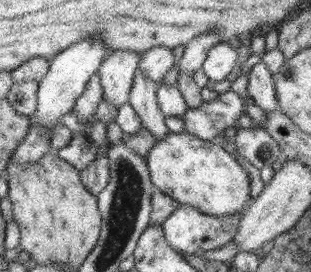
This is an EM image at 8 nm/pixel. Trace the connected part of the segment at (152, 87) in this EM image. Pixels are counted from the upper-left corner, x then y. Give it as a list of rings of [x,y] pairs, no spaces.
[[[138,66],[129,91],[128,104],[131,106],[131,111],[140,118],[143,128],[154,136],[156,142],[159,142],[170,130],[164,121],[166,116],[161,112],[157,102],[157,89],[158,84],[147,78]]]

